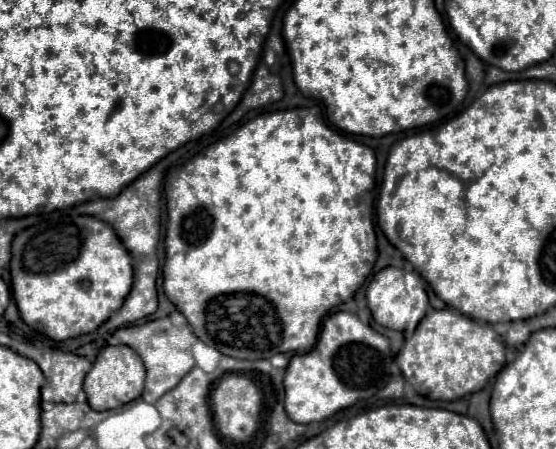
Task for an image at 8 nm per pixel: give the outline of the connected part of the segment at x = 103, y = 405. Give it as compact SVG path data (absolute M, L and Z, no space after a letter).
M126 345L104 347L96 357L90 373L84 379L84 391L88 395L88 405L94 411L108 411L116 409L124 403L130 403L140 397L144 389L144 363L138 353Z

